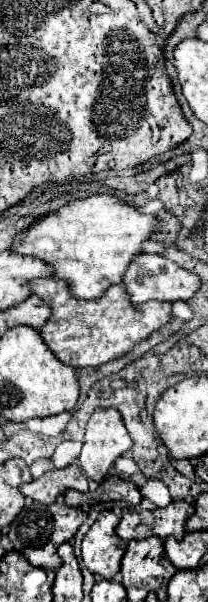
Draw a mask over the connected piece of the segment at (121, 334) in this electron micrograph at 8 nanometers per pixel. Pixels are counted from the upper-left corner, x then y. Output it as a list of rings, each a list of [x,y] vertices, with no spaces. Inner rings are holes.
[[[53,278],[31,280],[29,290],[31,294],[45,300],[45,304],[49,304],[51,308],[47,324],[39,328],[43,342],[61,362],[73,368],[101,366],[109,360],[115,360],[131,352],[131,348],[139,340],[147,338],[151,332],[165,326],[171,318],[171,304],[165,302],[145,302],[141,306],[133,304],[129,302],[129,296],[125,294],[121,284],[107,288],[105,296],[97,300],[73,298],[67,290],[67,284],[63,280],[53,280]]]

